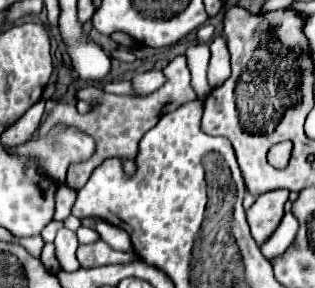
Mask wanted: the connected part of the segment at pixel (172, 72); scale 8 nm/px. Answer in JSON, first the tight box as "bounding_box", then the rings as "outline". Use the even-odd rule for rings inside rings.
{"bounding_box":[38,57,196,189],"outline":[[[174,57],[166,67],[164,67],[164,75],[166,75],[166,85],[160,87],[158,91],[146,95],[146,97],[126,97],[126,95],[110,95],[110,93],[104,93],[102,89],[86,89],[86,101],[90,103],[90,111],[84,113],[84,115],[78,115],[76,107],[72,103],[56,103],[48,117],[42,121],[40,129],[38,129],[38,135],[40,137],[46,137],[50,133],[50,129],[58,127],[58,125],[64,125],[64,127],[74,127],[74,129],[82,129],[86,135],[92,135],[96,139],[96,151],[90,159],[86,161],[80,161],[80,163],[74,163],[70,165],[67,170],[66,182],[71,189],[80,189],[86,185],[88,177],[92,175],[92,171],[108,157],[136,157],[136,151],[138,151],[138,141],[142,139],[142,135],[152,129],[158,119],[170,111],[174,111],[176,107],[188,103],[188,101],[194,101],[196,99],[196,93],[190,85],[190,71],[186,67],[186,57]]]}

